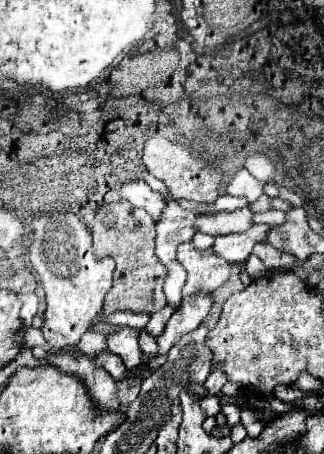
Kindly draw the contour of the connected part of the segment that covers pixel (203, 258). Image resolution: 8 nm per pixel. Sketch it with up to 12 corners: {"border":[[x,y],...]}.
{"border":[[190,243],[178,247],[186,269],[184,299],[210,295],[230,275],[230,265],[198,251]]}

